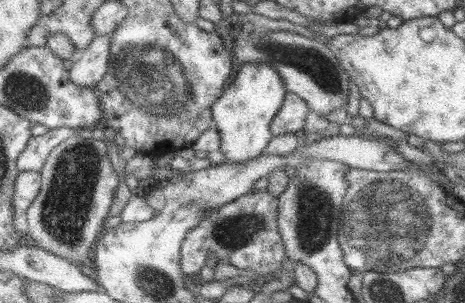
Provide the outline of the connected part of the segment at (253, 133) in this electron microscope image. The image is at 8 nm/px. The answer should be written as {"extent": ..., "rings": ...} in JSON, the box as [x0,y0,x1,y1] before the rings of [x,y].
{"extent":[212,64,288,164],"rings":[[[244,64],[236,70],[234,81],[212,104],[212,120],[220,134],[218,150],[224,154],[228,164],[242,164],[263,155],[264,147],[273,137],[270,123],[288,93],[282,78],[268,64]]]}

